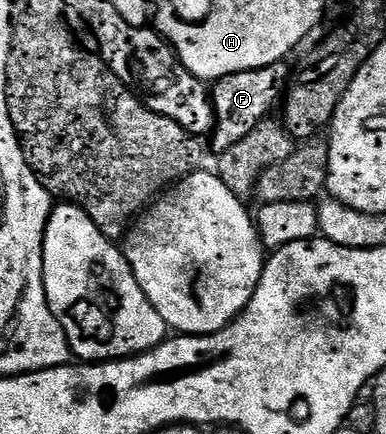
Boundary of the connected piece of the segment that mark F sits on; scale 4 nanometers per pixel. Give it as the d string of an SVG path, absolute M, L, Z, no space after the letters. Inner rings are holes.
M279 61L273 65L267 65L261 69L250 71L238 71L234 75L226 75L211 86L212 110L216 113L216 128L210 134L210 145L217 149L221 155L227 154L234 143L246 139L250 131L258 127L260 121L269 116L272 108L277 108L282 94L290 84L290 73L288 77L287 64Z

